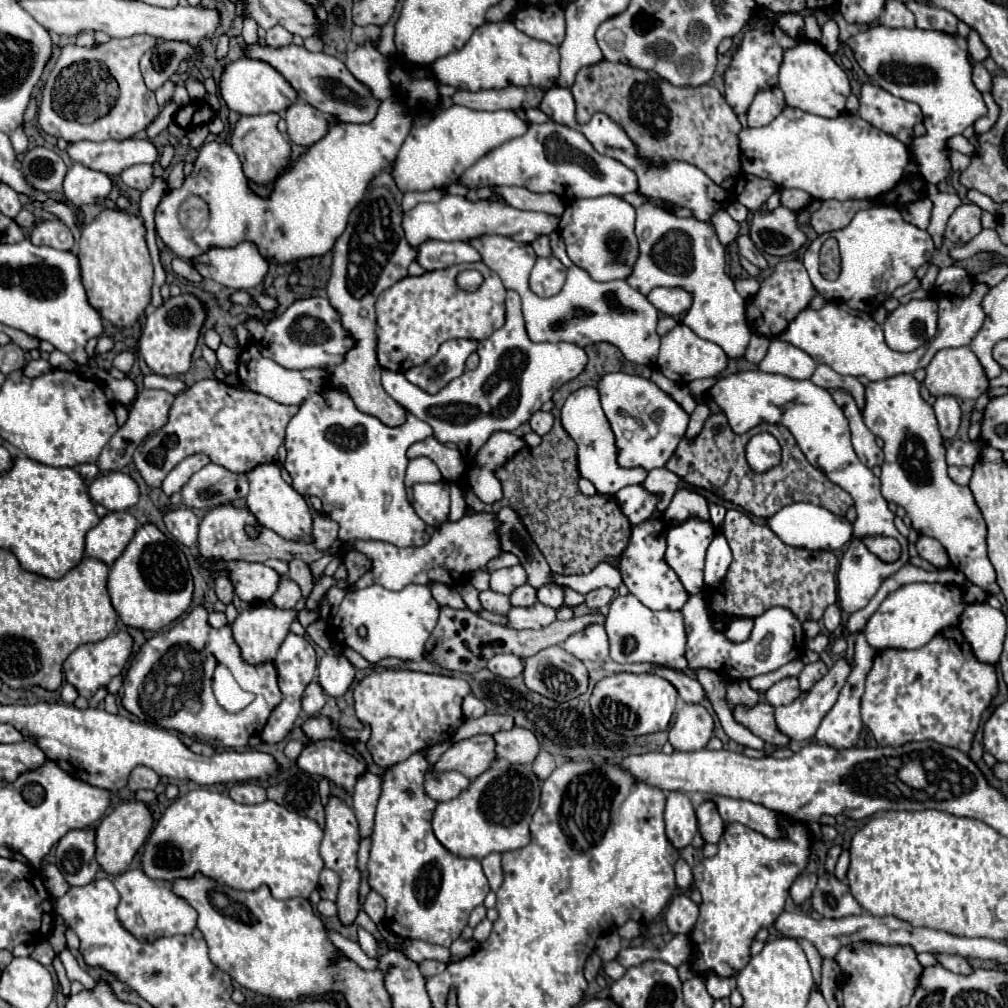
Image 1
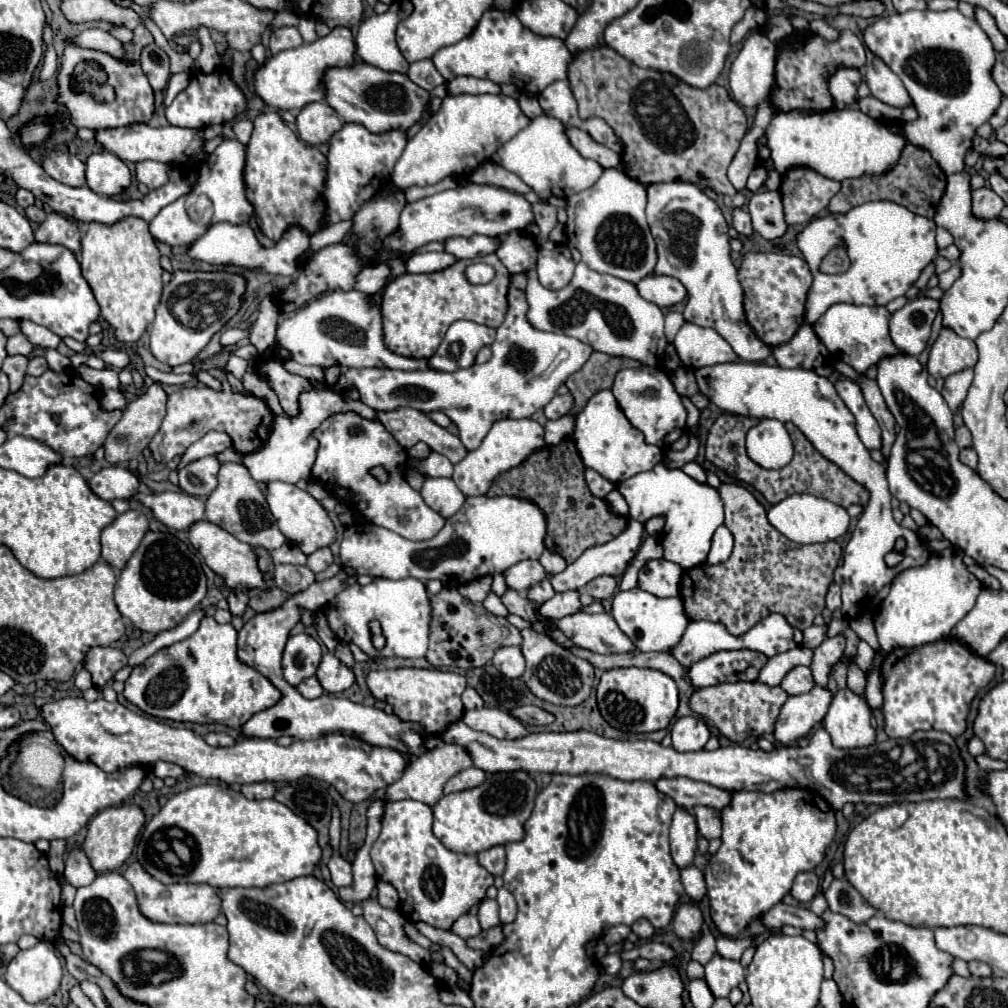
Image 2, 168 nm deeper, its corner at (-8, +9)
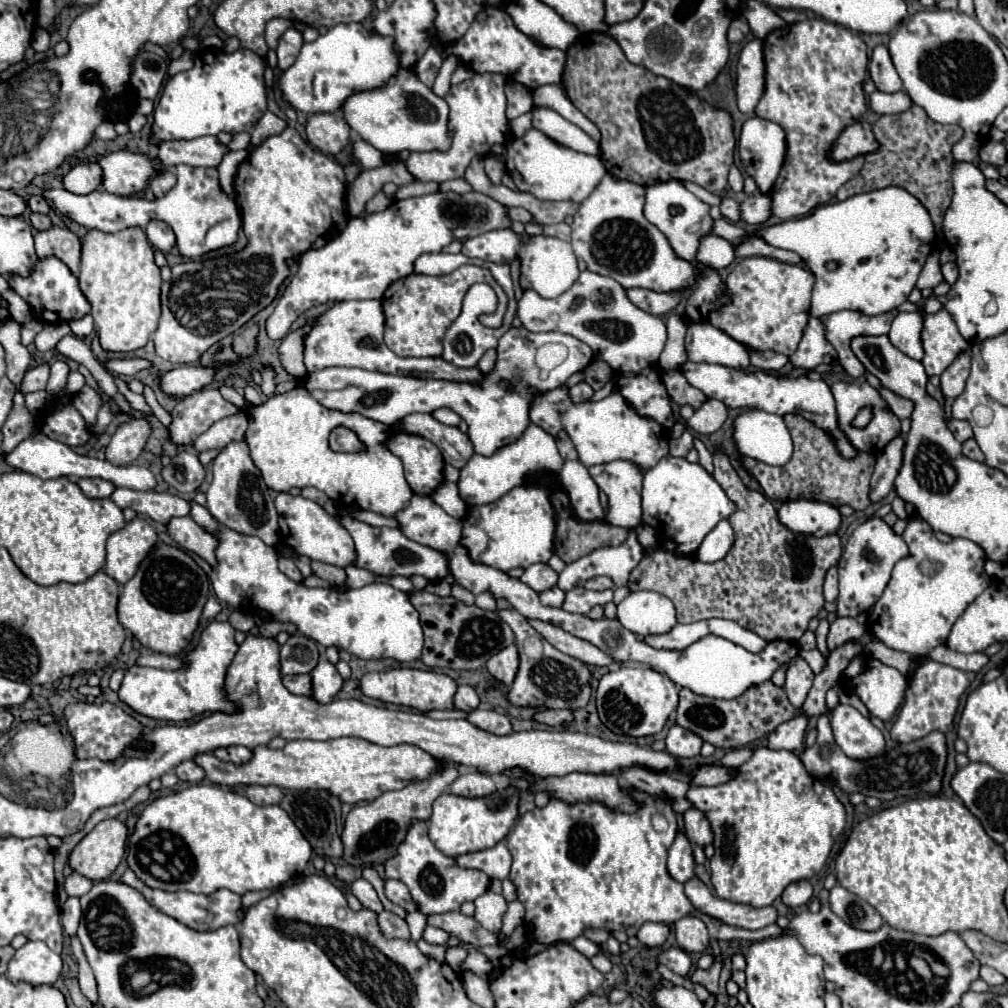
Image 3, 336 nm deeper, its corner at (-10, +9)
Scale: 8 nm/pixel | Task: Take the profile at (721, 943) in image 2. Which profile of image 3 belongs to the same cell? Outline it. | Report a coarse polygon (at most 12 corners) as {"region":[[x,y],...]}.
{"region":[[720,962],[708,970],[696,970],[692,984],[702,984],[712,996],[718,994]]}

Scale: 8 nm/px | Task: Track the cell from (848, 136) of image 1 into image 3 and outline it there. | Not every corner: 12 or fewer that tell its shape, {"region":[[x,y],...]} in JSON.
{"region":[[868,122],[848,126],[832,146],[832,160],[878,148]]}

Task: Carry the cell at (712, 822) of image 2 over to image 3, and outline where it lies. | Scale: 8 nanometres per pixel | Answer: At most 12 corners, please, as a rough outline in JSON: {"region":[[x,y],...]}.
{"region":[[696,808],[684,812],[684,834],[692,844],[712,844],[706,816]]}

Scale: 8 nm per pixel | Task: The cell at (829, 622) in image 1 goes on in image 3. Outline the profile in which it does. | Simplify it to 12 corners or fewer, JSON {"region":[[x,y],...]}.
{"region":[[832,566],[826,572],[824,598],[838,598],[838,570]]}

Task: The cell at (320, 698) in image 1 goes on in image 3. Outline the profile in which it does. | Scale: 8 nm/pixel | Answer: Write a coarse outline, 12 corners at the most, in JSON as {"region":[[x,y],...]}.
{"region":[[308,674],[282,676],[292,694],[310,696],[312,678]]}

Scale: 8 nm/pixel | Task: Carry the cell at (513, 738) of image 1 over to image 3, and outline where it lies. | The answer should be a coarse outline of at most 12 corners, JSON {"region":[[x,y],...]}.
{"region":[[472,710],[468,722],[486,732],[512,732],[508,718],[494,710]]}

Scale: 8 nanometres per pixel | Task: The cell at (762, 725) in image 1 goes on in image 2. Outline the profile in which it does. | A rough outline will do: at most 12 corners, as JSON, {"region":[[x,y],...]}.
{"region":[[760,682],[696,690],[690,708],[734,742],[772,734],[786,692]]}

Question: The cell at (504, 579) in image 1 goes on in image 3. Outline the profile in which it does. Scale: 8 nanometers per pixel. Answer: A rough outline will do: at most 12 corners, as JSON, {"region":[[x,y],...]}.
{"region":[[532,564],[522,578],[532,590],[554,588],[558,574],[548,564]]}

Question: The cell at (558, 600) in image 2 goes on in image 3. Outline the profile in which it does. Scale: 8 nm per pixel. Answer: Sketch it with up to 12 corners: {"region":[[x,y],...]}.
{"region":[[574,588],[566,592],[564,610],[588,614],[596,604],[612,602],[612,590]]}

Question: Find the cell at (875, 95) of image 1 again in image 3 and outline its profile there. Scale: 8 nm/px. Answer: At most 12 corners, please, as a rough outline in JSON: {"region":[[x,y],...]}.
{"region":[[876,46],[868,62],[880,92],[902,90],[888,48]]}

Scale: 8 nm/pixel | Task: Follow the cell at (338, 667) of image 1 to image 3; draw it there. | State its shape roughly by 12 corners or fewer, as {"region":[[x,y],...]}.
{"region":[[328,660],[312,670],[312,698],[334,700],[342,676]]}

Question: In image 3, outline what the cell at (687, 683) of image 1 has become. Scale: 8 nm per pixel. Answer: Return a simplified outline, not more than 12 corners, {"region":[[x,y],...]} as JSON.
{"region":[[540,620],[530,624],[560,652],[584,664],[614,660],[588,640]]}

